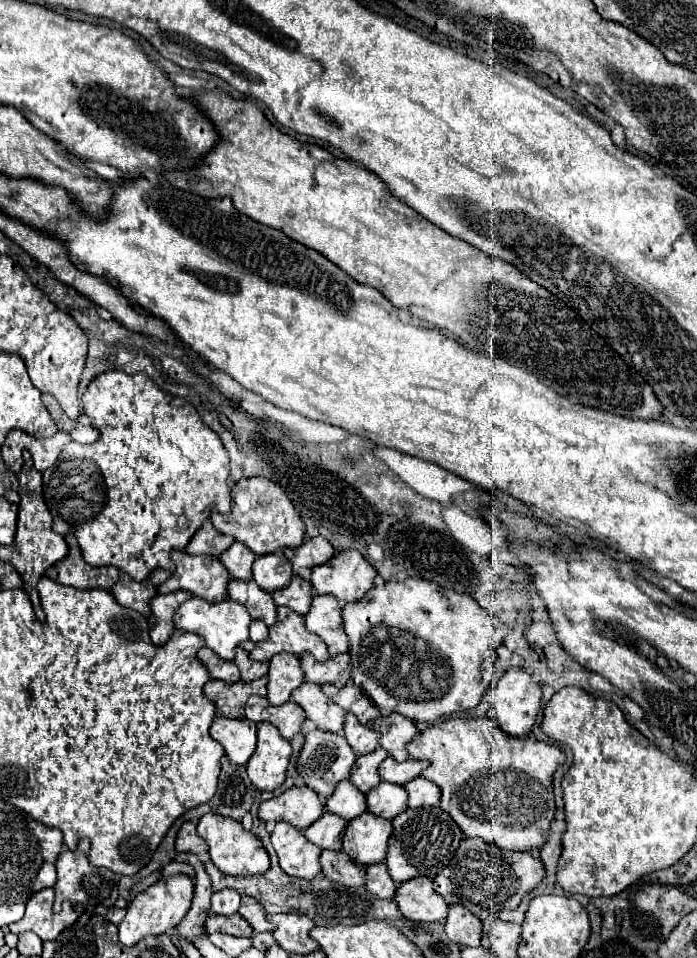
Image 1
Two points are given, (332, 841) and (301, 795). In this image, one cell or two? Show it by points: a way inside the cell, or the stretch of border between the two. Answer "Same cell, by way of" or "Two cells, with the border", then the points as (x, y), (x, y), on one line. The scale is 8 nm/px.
Two cells, with the border (304, 831), (306, 831), (306, 829), (309, 828), (309, 826), (311, 826), (311, 824), (313, 824), (315, 820), (318, 820), (324, 814)

